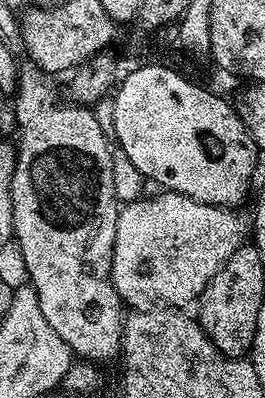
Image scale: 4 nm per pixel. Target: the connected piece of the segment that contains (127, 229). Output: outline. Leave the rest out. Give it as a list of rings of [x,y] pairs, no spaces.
[[[173,190],[156,193],[160,194],[121,205],[110,279],[121,302],[129,307],[163,304],[184,308],[187,302],[199,299],[206,284],[232,259],[234,251],[245,245],[246,218],[236,214],[240,212],[235,209],[202,204]]]

